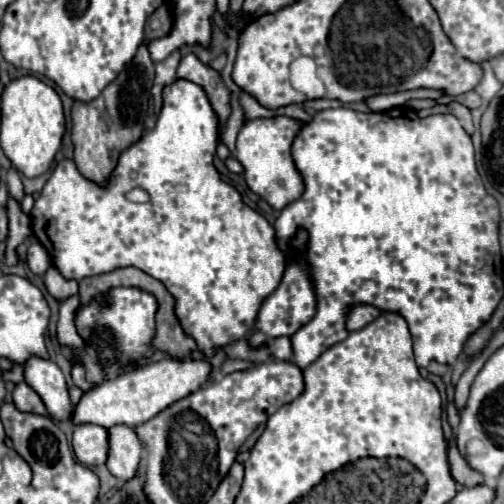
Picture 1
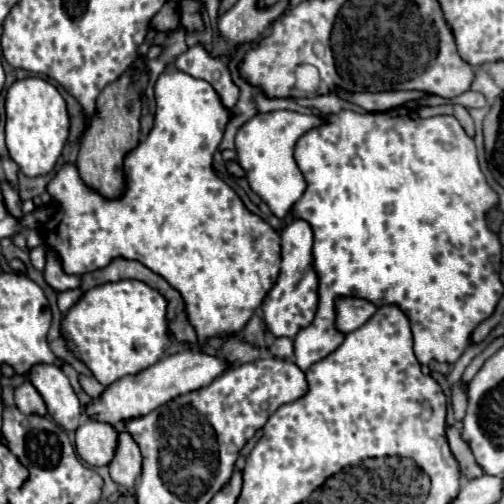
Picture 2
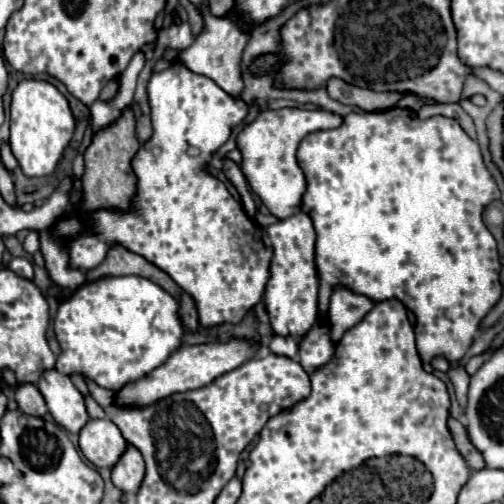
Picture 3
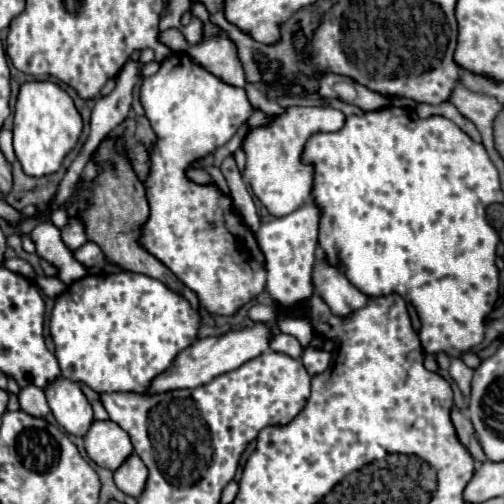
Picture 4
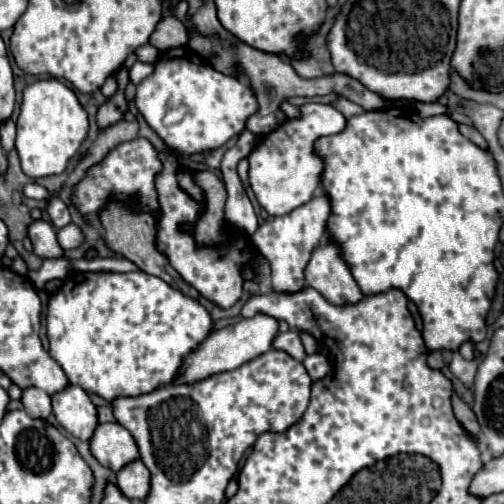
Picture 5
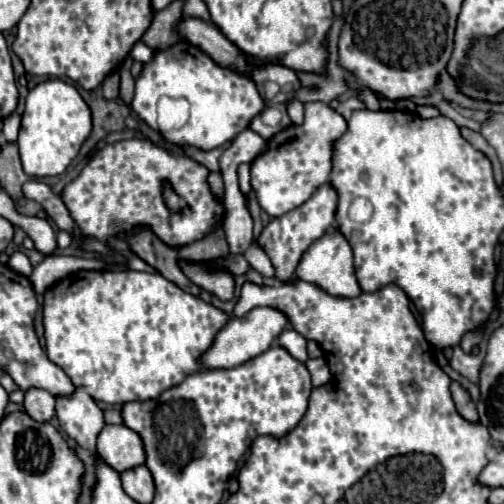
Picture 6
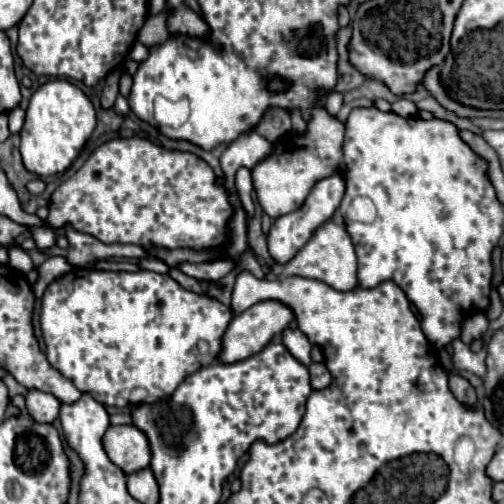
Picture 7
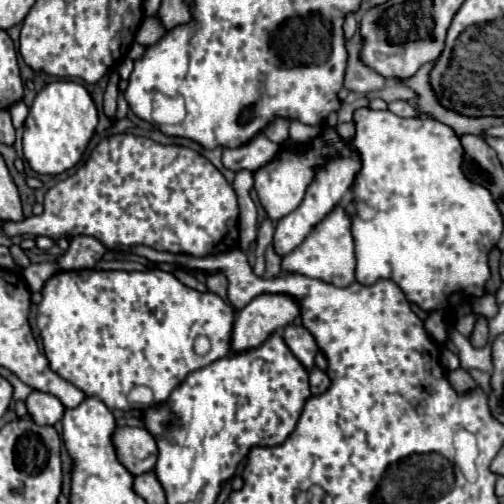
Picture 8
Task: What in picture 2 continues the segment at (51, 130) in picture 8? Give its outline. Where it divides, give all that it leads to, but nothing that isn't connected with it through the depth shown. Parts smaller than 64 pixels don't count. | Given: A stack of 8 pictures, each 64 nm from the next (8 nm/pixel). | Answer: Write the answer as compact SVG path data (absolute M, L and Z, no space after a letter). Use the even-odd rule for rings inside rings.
M24 78L16 80L6 94L6 148L10 158L18 164L20 172L26 176L48 174L68 138L68 112L66 102L60 92L42 78Z

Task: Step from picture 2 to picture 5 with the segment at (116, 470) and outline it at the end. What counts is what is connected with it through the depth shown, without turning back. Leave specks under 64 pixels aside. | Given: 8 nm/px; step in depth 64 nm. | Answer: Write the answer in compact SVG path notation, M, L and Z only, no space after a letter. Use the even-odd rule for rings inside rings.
M134 460L116 474L116 486L126 498L144 500L150 490L150 472L142 460Z

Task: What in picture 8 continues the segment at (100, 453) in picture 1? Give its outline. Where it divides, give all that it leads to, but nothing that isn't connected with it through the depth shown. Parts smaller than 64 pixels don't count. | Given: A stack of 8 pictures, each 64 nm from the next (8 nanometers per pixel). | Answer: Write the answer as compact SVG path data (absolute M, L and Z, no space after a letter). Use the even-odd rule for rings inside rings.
M116 428L112 434L112 444L120 464L134 476L144 474L154 468L158 458L158 448L154 438L146 428Z

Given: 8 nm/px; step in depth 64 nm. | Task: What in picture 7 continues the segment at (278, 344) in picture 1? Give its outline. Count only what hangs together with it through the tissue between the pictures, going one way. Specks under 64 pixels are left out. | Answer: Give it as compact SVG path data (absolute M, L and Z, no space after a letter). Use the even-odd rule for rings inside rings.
M286 328L282 332L282 344L300 360L304 366L310 364L310 342L298 328Z

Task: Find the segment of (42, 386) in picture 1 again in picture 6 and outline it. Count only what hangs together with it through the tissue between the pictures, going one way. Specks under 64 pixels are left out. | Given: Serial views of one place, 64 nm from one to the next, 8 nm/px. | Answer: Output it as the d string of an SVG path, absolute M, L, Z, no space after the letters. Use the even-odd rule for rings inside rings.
M76 388L72 396L58 396L56 416L70 438L96 452L96 436L104 426L104 416L84 388Z

